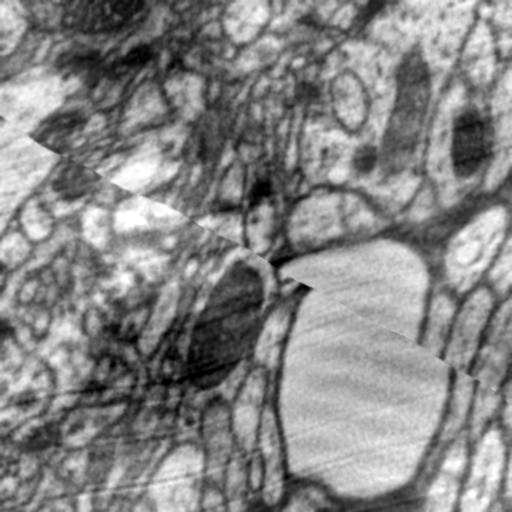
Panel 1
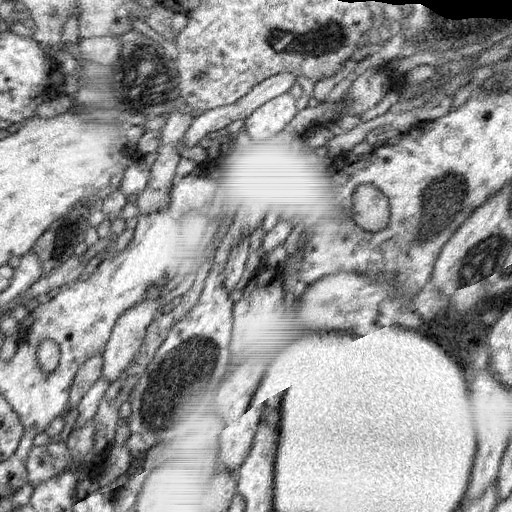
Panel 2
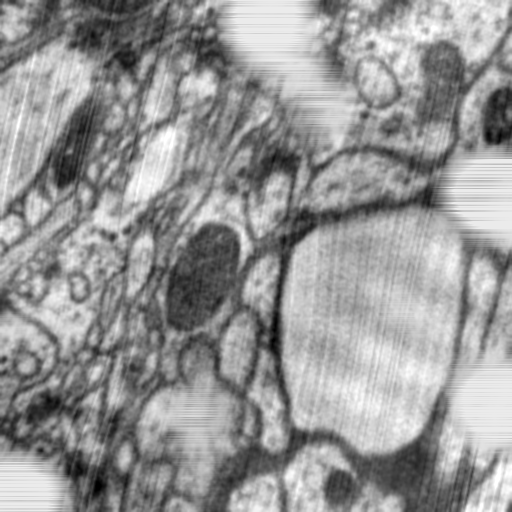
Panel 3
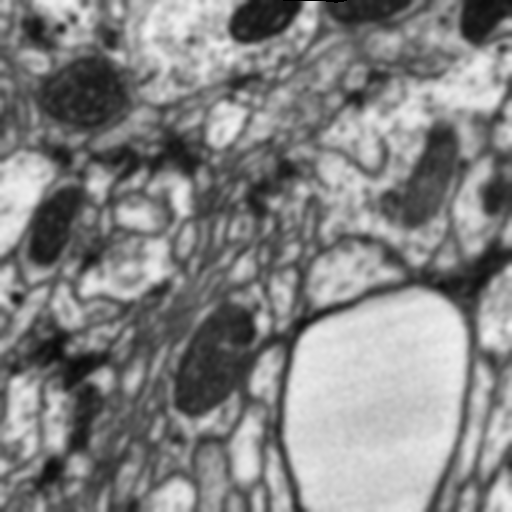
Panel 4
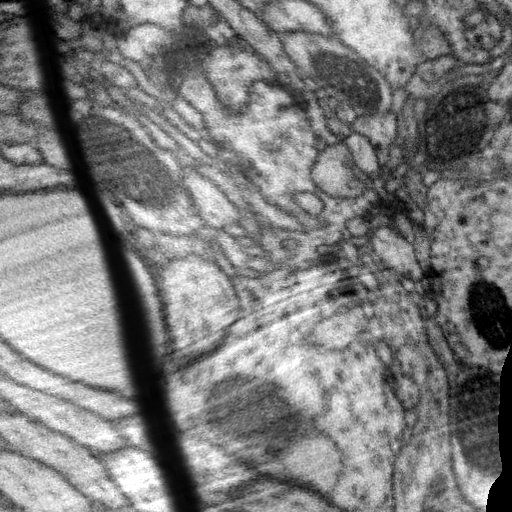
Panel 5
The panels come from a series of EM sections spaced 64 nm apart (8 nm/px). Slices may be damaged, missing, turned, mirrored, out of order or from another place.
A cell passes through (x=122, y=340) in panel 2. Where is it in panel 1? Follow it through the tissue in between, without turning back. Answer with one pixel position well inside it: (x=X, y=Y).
(x=165, y=307)

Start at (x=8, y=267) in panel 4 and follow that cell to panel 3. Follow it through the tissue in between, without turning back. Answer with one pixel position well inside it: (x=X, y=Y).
(x=37, y=205)

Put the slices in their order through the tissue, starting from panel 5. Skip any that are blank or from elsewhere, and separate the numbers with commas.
5, 4, 1, 3, 2

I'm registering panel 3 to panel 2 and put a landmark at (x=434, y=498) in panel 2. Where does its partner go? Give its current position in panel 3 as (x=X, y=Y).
(x=426, y=376)

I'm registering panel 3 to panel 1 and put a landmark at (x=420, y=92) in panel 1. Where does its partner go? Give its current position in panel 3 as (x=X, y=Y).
(x=451, y=83)

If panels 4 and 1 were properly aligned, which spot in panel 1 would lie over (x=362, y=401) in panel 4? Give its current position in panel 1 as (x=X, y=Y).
(x=352, y=366)

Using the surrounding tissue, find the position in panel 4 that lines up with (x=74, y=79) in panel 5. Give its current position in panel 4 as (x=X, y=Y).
(x=144, y=431)

